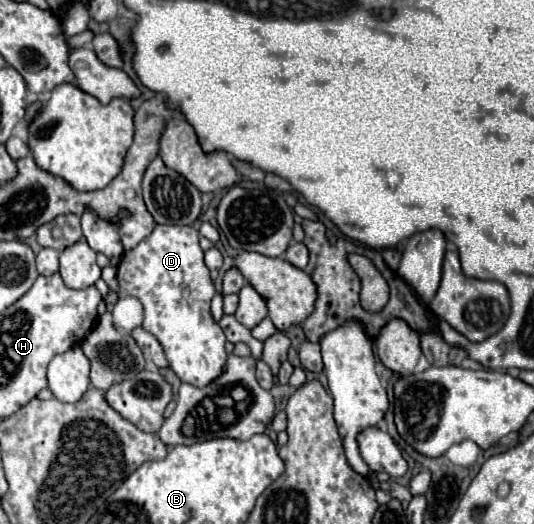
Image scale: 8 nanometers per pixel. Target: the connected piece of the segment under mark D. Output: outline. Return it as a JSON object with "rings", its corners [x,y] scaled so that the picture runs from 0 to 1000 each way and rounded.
{"rings":[[[300,431],[281,443],[255,473],[236,477],[225,489],[221,500],[221,565],[255,565],[270,580],[270,618],[266,626],[292,641],[292,649],[303,656],[318,702],[330,710],[330,718],[341,729],[352,729],[360,737],[390,737],[404,718],[416,714],[423,695],[423,641],[408,615],[393,599],[393,573],[404,561],[393,515],[382,504],[382,481],[371,466],[371,443],[363,431]]]}

